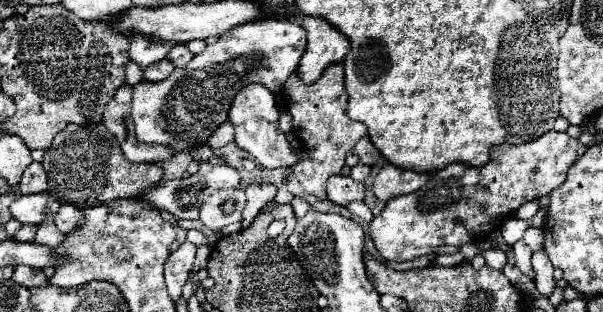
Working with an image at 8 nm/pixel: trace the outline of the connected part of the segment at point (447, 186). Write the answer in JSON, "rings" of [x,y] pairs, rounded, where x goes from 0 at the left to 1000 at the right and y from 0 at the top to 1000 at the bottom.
{"rings":[[[910,420],[910,426],[897,433],[897,446],[887,446],[881,458],[867,458],[867,465],[844,465],[844,458],[821,465],[811,484],[814,510],[808,529],[801,529],[801,535],[774,529],[768,561],[758,561],[758,567],[748,561],[748,529],[745,529],[745,548],[735,542],[735,548],[715,561],[711,580],[705,587],[705,599],[698,599],[695,612],[678,619],[678,625],[658,625],[658,631],[645,638],[645,651],[638,651],[638,670],[629,689],[622,689],[619,708],[612,715],[612,747],[622,772],[625,804],[642,837],[682,837],[688,824],[718,811],[728,785],[761,792],[768,779],[808,766],[867,651],[910,625],[917,606],[924,606],[937,580],[937,561],[940,561],[944,535],[950,529],[950,516],[964,490],[970,490],[970,478],[973,471],[964,465],[960,446],[950,446],[940,426],[924,426],[924,420]]]}

